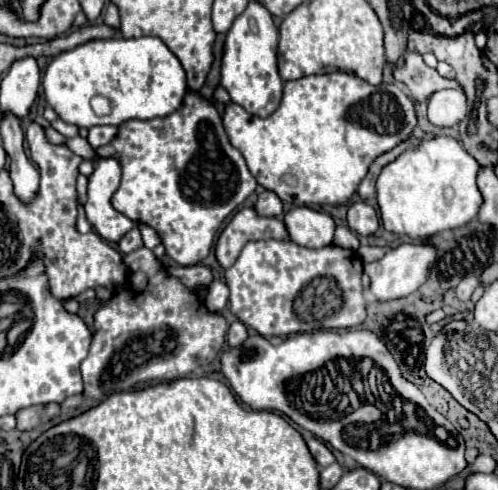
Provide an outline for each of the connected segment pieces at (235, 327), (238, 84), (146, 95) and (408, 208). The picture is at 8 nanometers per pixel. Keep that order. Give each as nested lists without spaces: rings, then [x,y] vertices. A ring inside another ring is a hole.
[[[234,321],[232,325],[230,325],[230,331],[228,331],[228,345],[230,347],[238,347],[238,345],[242,345],[244,341],[246,341],[246,327],[244,327],[244,323],[240,323],[240,321]]]
[[[250,1],[248,7],[234,19],[230,31],[226,33],[224,57],[222,57],[222,85],[228,89],[230,99],[242,105],[248,113],[266,117],[270,115],[282,99],[282,79],[276,67],[276,47],[278,47],[278,27],[270,11],[258,1]]]
[[[112,37],[112,39],[94,39],[88,43],[82,43],[70,51],[64,51],[56,55],[50,65],[44,71],[42,79],[44,97],[48,105],[58,113],[60,119],[66,123],[74,123],[78,127],[94,127],[94,125],[120,125],[130,119],[154,119],[154,117],[166,117],[174,113],[182,105],[182,97],[186,93],[186,75],[176,59],[176,55],[158,39],[158,37],[138,37],[138,39],[124,39],[124,37]],[[92,95],[106,95],[112,101],[112,113],[108,117],[96,117],[90,109],[90,97]]]
[[[432,135],[424,137],[422,143],[406,149],[402,155],[398,155],[392,163],[388,163],[382,173],[376,179],[376,195],[378,195],[378,209],[382,217],[382,225],[390,233],[408,235],[412,239],[424,239],[430,235],[436,235],[440,231],[456,229],[460,225],[466,225],[470,219],[478,215],[478,209],[482,205],[482,195],[476,187],[476,171],[478,161],[468,155],[460,141],[446,135]]]

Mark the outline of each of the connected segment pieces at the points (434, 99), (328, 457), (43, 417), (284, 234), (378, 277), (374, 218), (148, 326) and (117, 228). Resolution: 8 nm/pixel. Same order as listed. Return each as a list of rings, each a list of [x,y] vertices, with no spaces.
[[[440,89],[428,101],[428,121],[438,127],[454,127],[466,117],[466,95],[460,89]]]
[[[312,437],[312,439],[308,441],[308,449],[310,449],[312,457],[316,459],[316,463],[318,463],[320,467],[328,467],[328,465],[334,463],[334,455],[330,453],[330,449],[328,449],[320,439]]]
[[[44,403],[44,405],[32,405],[28,409],[20,409],[16,413],[18,419],[18,429],[20,431],[28,431],[34,429],[42,423],[52,421],[54,417],[60,415],[60,405],[58,403]]]
[[[240,209],[216,241],[218,263],[228,269],[240,257],[246,243],[256,239],[284,239],[288,241],[288,231],[284,223],[276,217],[260,217],[254,209]]]
[[[402,243],[396,249],[390,249],[382,259],[370,261],[364,265],[364,271],[370,277],[370,291],[378,301],[400,299],[412,295],[428,277],[430,269],[436,263],[436,247],[430,243]]]
[[[356,201],[348,207],[348,215],[346,215],[348,227],[352,231],[356,231],[358,235],[372,235],[378,229],[378,213],[374,211],[374,207],[370,207],[366,201]]]
[[[140,247],[124,255],[126,283],[118,289],[112,299],[94,313],[94,335],[88,357],[82,361],[84,395],[92,399],[104,399],[116,391],[124,391],[148,381],[172,381],[190,375],[194,369],[212,363],[226,341],[228,323],[222,315],[212,313],[202,305],[202,299],[194,289],[186,287],[170,275],[170,265],[158,259],[150,249]]]
[[[88,203],[86,217],[96,229],[96,233],[112,243],[118,243],[124,233],[128,233],[136,223],[130,221],[126,215],[116,211],[112,205],[106,203]]]

